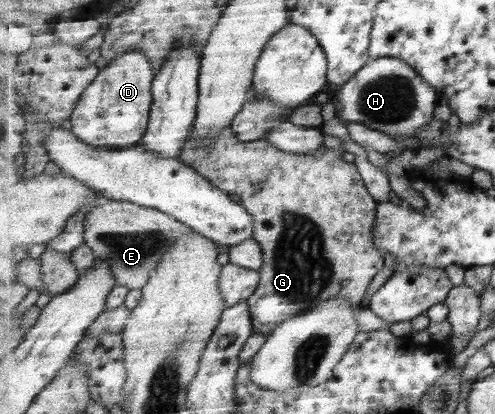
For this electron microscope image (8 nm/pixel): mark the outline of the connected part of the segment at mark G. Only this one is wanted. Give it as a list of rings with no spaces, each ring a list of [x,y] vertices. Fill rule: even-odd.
[[[231,126],[221,132],[213,144],[203,144],[201,148],[197,148],[195,136],[191,135],[178,159],[196,169],[224,192],[237,194],[254,217],[254,240],[264,252],[264,265],[259,271],[260,286],[247,301],[255,331],[270,336],[274,328],[285,320],[328,302],[334,296],[344,296],[359,311],[372,278],[384,268],[384,264],[383,252],[374,246],[378,201],[366,188],[357,164],[342,159],[346,150],[321,148],[310,154],[289,153],[268,139],[244,142]],[[202,147],[208,147],[211,154],[197,156],[197,150]]]

